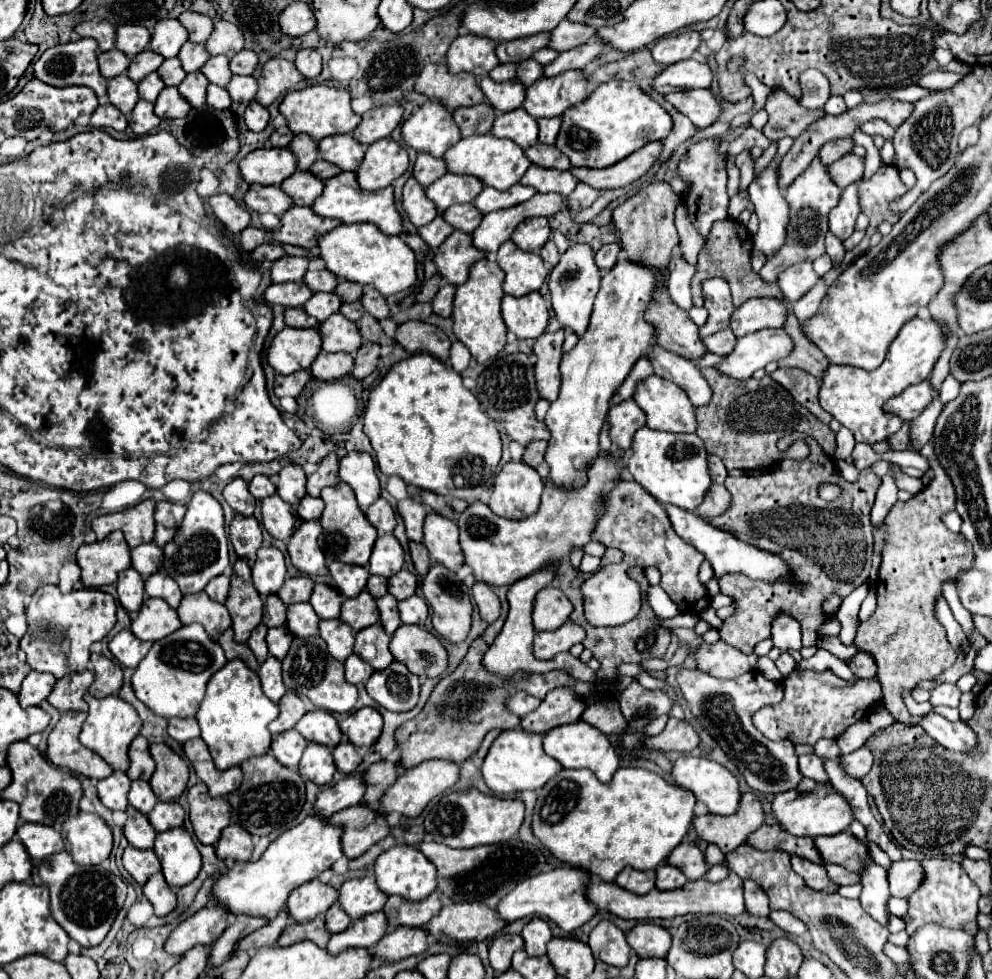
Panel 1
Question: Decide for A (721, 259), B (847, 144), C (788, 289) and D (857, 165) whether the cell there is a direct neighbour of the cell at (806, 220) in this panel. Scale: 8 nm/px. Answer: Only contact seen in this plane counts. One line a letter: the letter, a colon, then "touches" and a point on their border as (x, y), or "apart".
A: touches (766, 282)
B: touches (822, 161)
C: touches (790, 266)
D: touches (834, 179)

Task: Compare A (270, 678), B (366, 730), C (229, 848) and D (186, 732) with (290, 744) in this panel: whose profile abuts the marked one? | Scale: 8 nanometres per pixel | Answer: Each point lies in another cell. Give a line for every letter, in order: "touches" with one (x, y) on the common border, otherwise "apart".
A: apart
B: apart
C: apart
D: apart

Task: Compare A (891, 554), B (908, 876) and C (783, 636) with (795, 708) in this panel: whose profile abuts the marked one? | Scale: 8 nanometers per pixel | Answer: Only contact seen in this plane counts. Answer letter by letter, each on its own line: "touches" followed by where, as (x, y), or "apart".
A: touches (880, 686)
B: apart
C: apart

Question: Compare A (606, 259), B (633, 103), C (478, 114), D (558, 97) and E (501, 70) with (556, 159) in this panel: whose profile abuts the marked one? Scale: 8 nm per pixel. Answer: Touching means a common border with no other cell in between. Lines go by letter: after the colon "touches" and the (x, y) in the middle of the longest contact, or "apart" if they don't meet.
A: apart
B: touches (564, 155)
C: apart
D: apart
E: apart

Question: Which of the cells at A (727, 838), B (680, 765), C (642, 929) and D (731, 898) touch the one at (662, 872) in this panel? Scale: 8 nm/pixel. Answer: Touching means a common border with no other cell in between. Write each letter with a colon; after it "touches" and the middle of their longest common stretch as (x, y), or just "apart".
A: apart
B: apart
C: apart
D: touches (673, 889)

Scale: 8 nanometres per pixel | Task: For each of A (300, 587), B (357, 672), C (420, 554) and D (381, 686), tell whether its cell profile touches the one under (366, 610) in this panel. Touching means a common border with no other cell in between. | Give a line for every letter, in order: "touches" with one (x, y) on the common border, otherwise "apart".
A: apart
B: apart
C: apart
D: apart

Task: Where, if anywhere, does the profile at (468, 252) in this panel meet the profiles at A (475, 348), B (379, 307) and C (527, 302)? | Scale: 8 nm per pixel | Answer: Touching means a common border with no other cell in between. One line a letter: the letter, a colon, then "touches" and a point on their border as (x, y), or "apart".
A: touches (469, 271)
B: apart
C: apart

